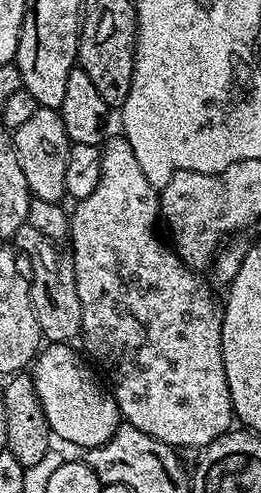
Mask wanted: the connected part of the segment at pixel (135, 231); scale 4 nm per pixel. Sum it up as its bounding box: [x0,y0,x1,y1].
[69,134,233,450]

